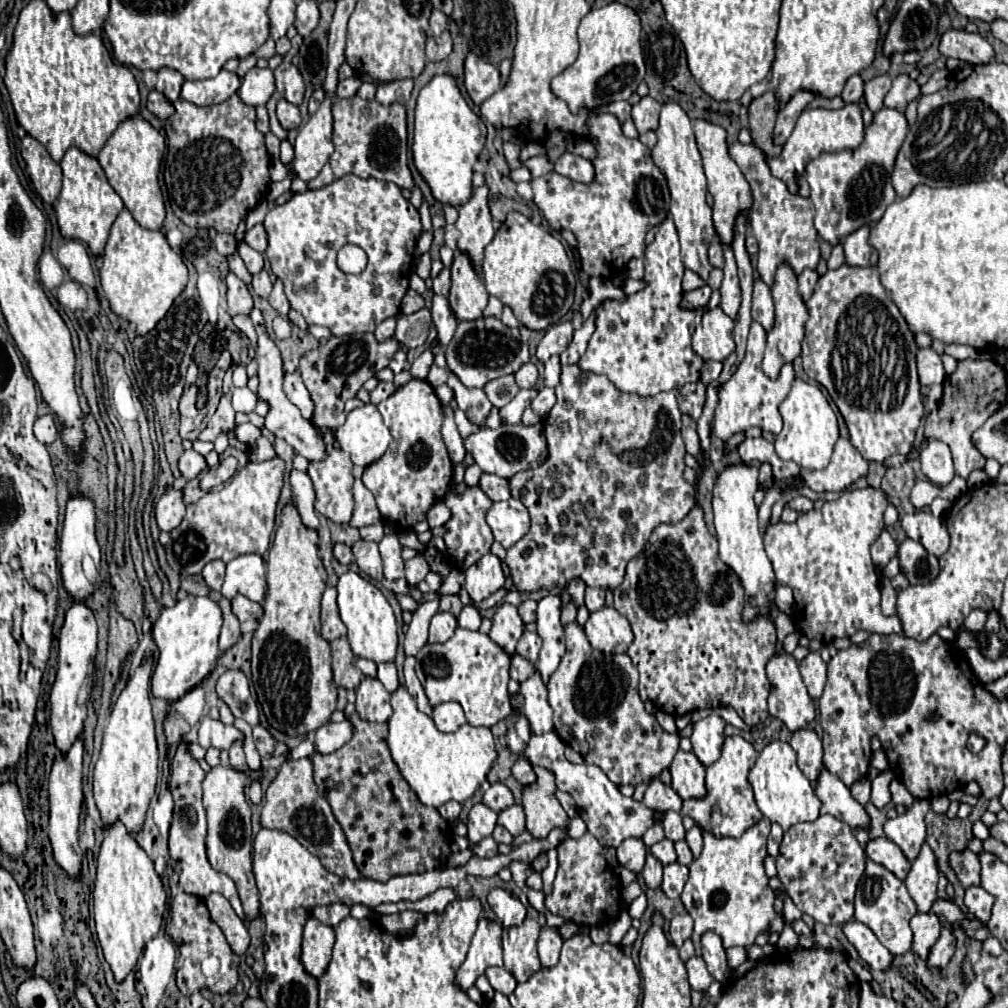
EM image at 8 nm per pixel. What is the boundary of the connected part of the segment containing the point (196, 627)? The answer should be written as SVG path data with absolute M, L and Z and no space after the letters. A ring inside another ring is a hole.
M188 595L174 607L162 609L152 627L152 637L158 647L158 661L152 673L152 695L166 701L178 701L198 681L206 679L218 659L218 633L222 613L210 597Z

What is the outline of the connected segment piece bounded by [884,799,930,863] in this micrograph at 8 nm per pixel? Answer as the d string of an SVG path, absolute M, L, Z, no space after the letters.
M914 801L914 805L904 813L898 815L896 819L888 819L884 825L884 833L890 841L894 841L906 859L912 863L920 847L926 839L926 825L924 825L924 815L930 809L930 801Z

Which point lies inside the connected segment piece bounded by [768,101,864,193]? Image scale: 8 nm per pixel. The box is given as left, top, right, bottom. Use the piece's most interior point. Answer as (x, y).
(818, 131)

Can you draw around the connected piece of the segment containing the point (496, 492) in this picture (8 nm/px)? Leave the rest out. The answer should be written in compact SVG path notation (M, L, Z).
M484 473L484 475L480 477L480 487L482 487L482 491L484 491L492 501L504 501L504 499L510 499L510 487L508 487L508 481L502 479L502 477Z

